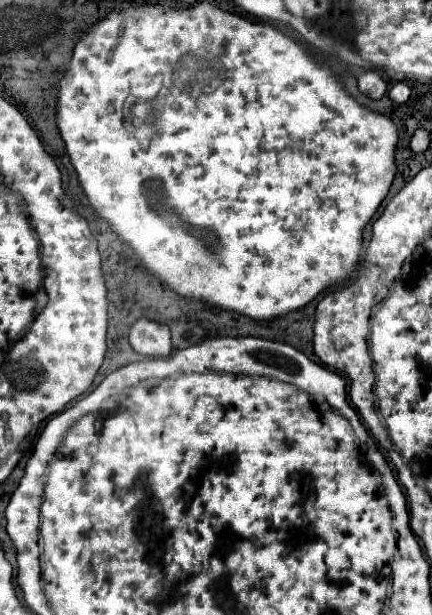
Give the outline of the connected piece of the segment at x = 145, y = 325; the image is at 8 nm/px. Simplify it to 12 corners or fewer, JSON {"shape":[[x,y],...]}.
{"shape":[[149,319],[131,327],[129,343],[139,355],[167,357],[169,327]]}

